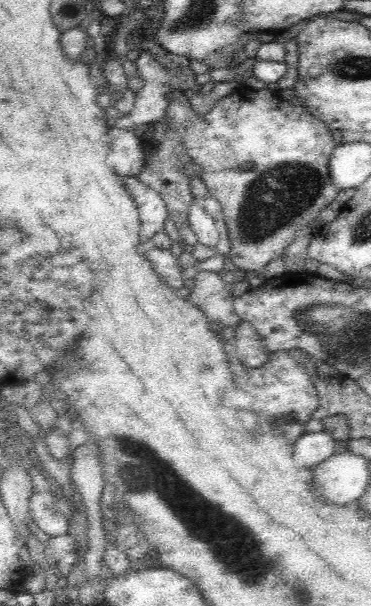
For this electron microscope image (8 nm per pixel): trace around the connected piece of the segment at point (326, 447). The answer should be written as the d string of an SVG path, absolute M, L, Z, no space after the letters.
M326 430L305 432L294 442L294 461L300 468L314 468L334 454L335 437Z

